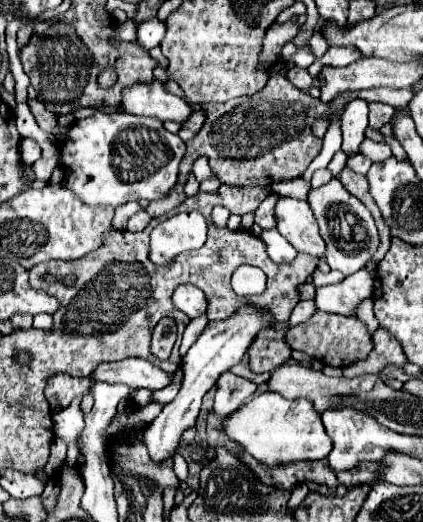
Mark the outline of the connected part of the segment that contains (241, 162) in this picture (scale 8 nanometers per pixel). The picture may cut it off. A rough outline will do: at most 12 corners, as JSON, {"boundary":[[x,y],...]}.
{"boundary":[[272,77],[252,97],[208,103],[178,183],[146,211],[184,201],[196,157],[220,183],[302,177],[330,103]]}

